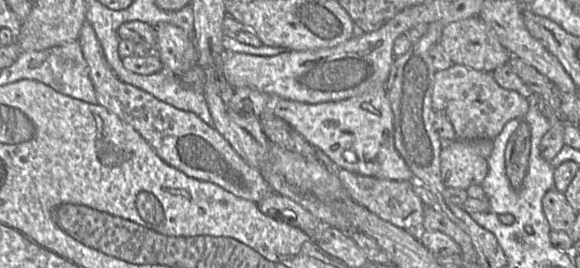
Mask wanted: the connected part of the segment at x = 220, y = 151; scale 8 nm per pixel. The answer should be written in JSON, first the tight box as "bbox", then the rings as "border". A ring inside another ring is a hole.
{"bbox":[78,21,273,203],"border":[[[88,21],[80,30],[78,42],[89,69],[97,104],[131,125],[165,163],[188,177],[214,183],[236,197],[254,203],[273,192],[260,169],[253,168],[241,158],[214,127],[207,125],[192,112],[174,108],[144,90],[121,81],[109,66]]]}

